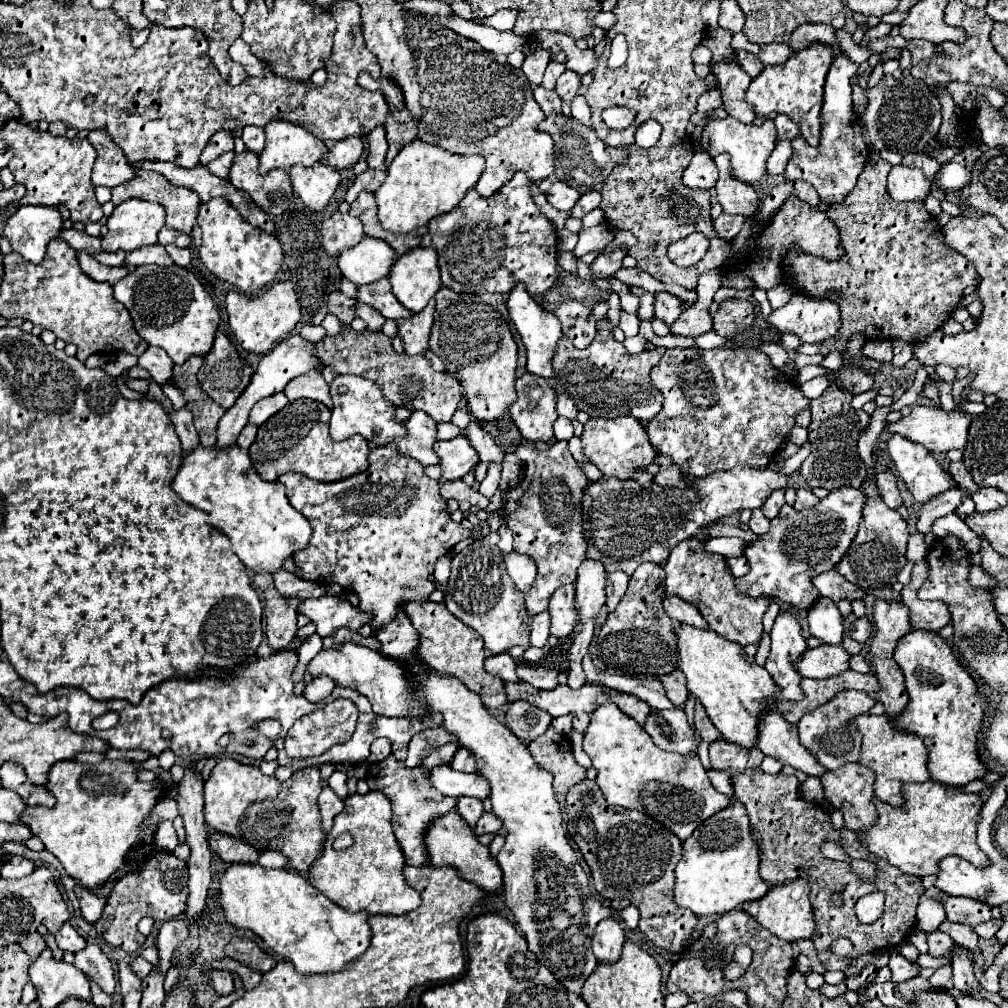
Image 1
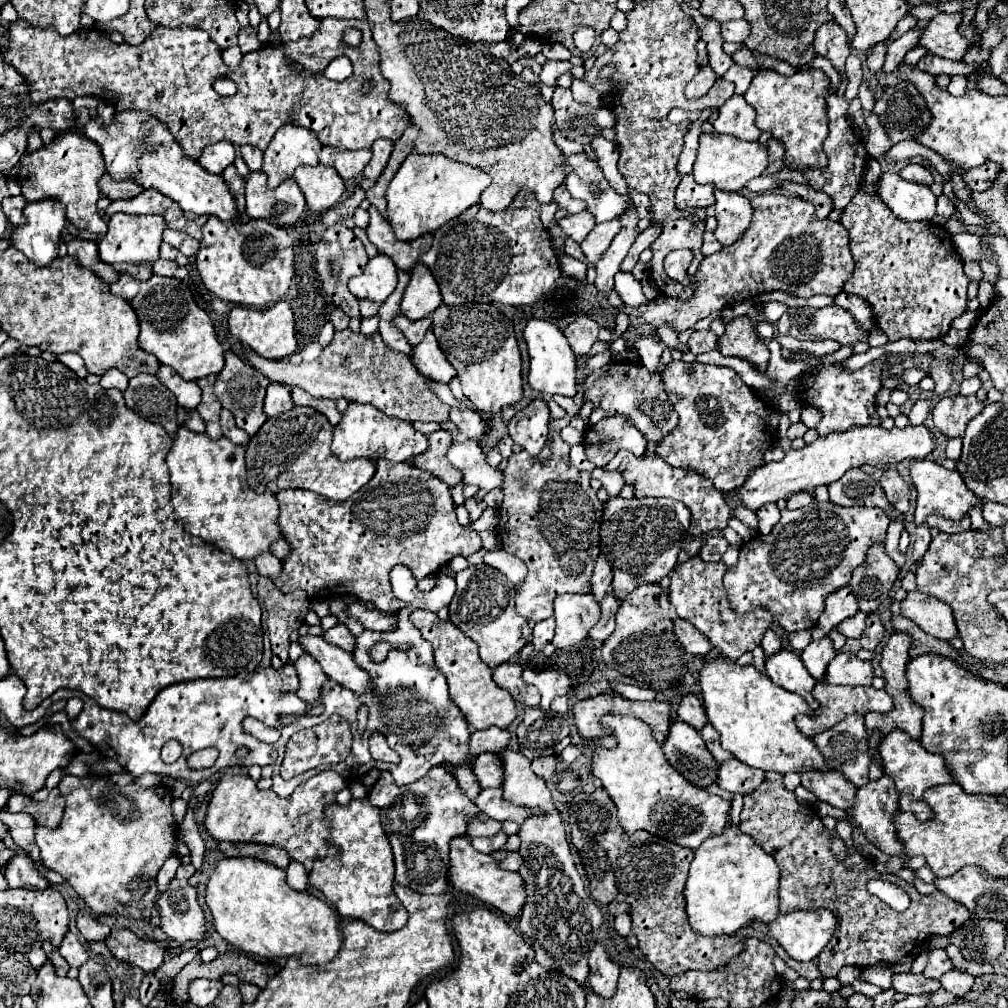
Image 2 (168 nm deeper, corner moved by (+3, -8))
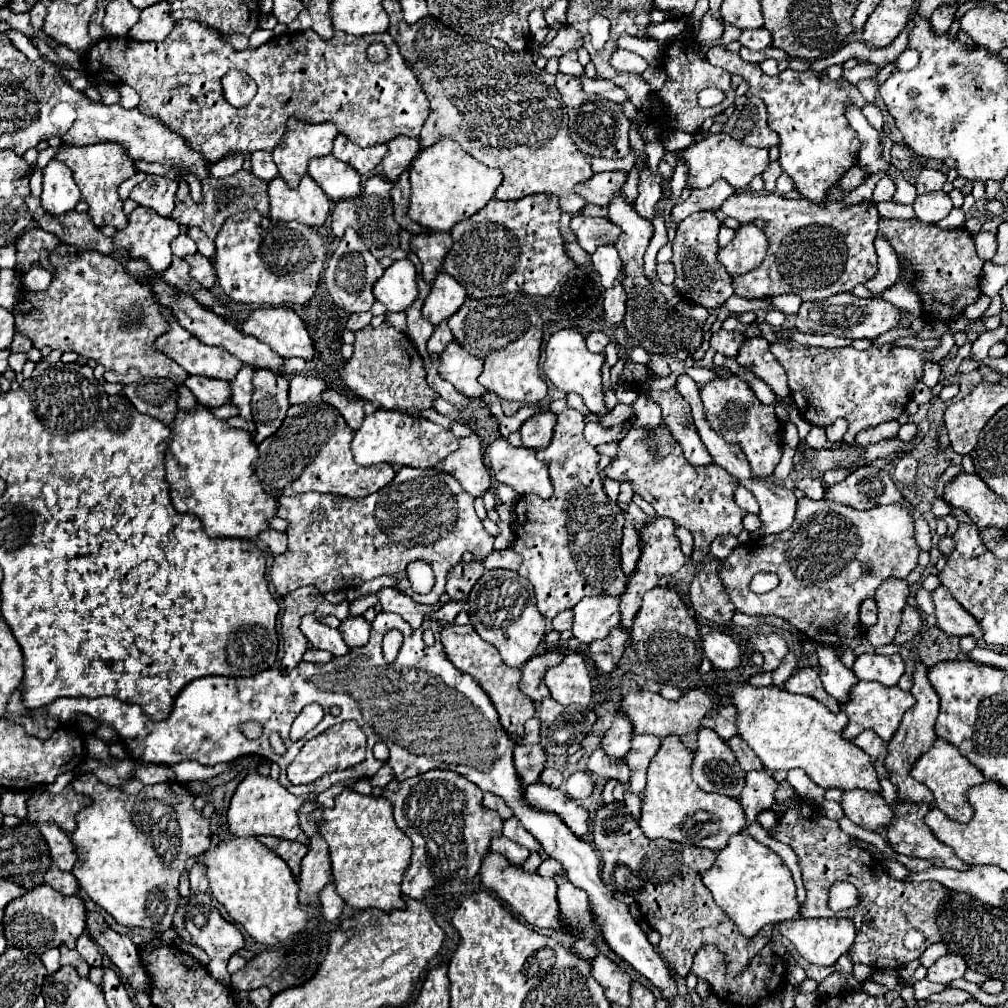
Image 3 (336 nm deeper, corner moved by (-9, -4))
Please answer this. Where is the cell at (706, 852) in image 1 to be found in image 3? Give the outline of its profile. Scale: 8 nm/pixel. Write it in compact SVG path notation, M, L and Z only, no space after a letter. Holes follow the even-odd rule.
M744 832L730 836L726 848L718 850L714 866L704 874L702 882L712 892L716 906L724 910L746 938L756 936L766 924L778 924L798 916L796 886L790 870L776 852Z

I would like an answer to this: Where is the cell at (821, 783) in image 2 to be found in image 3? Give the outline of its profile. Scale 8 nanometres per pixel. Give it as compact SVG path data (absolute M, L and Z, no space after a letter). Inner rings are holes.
M860 788L842 790L840 806L854 824L870 832L880 832L880 826L886 826L892 816L880 792L870 792Z

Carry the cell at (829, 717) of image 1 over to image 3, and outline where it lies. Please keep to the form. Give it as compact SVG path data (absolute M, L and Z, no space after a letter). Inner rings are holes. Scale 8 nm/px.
M864 730L860 736L856 736L852 740L858 748L862 748L866 754L872 756L872 764L878 772L878 778L884 778L888 772L884 768L884 758L886 758L886 746L882 742L882 738L878 734L874 734L874 730Z

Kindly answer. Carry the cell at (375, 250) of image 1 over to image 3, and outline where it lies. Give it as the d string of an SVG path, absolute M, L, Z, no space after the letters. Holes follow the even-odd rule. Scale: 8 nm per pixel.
M408 258L396 260L384 270L382 278L376 280L372 292L374 298L386 306L386 310L406 310L418 294L414 264Z

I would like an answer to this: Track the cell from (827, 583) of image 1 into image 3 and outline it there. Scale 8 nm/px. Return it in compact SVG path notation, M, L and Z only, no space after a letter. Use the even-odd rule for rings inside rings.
M866 598L860 606L860 622L864 626L874 626L876 624L876 602L872 598Z

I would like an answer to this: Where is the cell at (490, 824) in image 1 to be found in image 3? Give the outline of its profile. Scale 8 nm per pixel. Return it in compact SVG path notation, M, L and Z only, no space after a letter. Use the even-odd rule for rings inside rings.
M506 836L494 838L492 844L490 844L490 850L504 854L510 860L510 864L516 864L516 866L520 866L528 858L528 854L530 854L528 848L524 848L520 844L514 844L512 840L506 840Z

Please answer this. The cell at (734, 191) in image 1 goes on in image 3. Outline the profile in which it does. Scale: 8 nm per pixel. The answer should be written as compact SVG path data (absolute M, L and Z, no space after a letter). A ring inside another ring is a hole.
M754 222L740 224L736 228L734 240L718 250L718 262L722 262L730 276L748 272L750 268L756 268L764 258L766 244L768 240L760 226Z

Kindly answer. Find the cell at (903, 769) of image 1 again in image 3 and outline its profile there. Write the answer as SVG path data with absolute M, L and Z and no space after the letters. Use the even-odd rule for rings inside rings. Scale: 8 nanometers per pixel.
M936 740L934 746L922 754L910 768L910 776L914 776L914 780L926 784L932 792L934 792L934 808L940 808L950 820L956 822L968 822L974 814L974 810L970 806L966 806L964 800L964 792L972 786L978 786L984 782L982 772L970 762L966 760L958 748L954 748L954 744L948 744L944 740Z

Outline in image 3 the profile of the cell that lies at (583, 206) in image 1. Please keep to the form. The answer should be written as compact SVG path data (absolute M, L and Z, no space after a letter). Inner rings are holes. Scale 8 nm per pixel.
M584 214L572 216L570 222L572 232L578 238L578 244L592 254L602 244L614 244L618 238L618 226L612 224L608 218L588 218Z

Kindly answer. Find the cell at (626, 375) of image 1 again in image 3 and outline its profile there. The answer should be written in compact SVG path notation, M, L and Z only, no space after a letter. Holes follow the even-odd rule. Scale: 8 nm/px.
M636 386L636 392L648 396L662 408L662 426L668 428L672 438L682 446L684 456L692 466L706 466L706 464L714 462L694 428L690 404L686 404L686 400L682 396L678 396L678 392L674 388L670 388L666 392L658 392L658 390L648 392L648 390L642 390Z

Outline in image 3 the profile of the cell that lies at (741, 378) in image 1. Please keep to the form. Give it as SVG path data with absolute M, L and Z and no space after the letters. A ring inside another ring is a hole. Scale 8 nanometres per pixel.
M730 374L726 378L716 378L700 386L700 400L704 404L706 420L710 422L712 430L718 432L728 444L740 446L744 456L748 458L752 478L766 478L774 472L776 464L782 456L782 424L774 414L774 406L762 404L754 390L748 386L746 380Z

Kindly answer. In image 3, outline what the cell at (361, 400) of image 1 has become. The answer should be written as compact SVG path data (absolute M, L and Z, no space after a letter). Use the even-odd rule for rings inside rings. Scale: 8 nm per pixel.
M376 410L368 414L362 426L354 432L354 440L350 444L352 456L360 466L372 466L386 462L394 468L412 466L412 468L434 468L440 464L450 452L458 448L458 438L444 426L438 426L424 416L408 416L402 412Z

